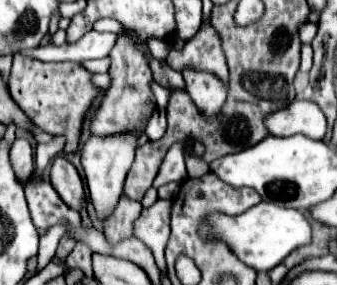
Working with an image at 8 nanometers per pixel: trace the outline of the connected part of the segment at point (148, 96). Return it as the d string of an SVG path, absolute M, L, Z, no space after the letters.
M137 47L135 55L111 55L109 77L111 77L111 85L105 89L101 105L91 117L91 125L89 125L91 135L97 135L97 137L107 137L117 133L143 135L147 121L155 109L155 95L151 91L153 73L151 73L147 53L143 53Z

